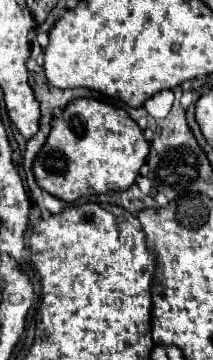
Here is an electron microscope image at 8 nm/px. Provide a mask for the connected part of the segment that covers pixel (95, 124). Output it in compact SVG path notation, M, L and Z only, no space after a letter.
M94 98L72 100L60 116L52 120L52 130L32 170L36 184L64 202L76 202L90 194L128 190L148 156L148 142L126 110L102 104Z

